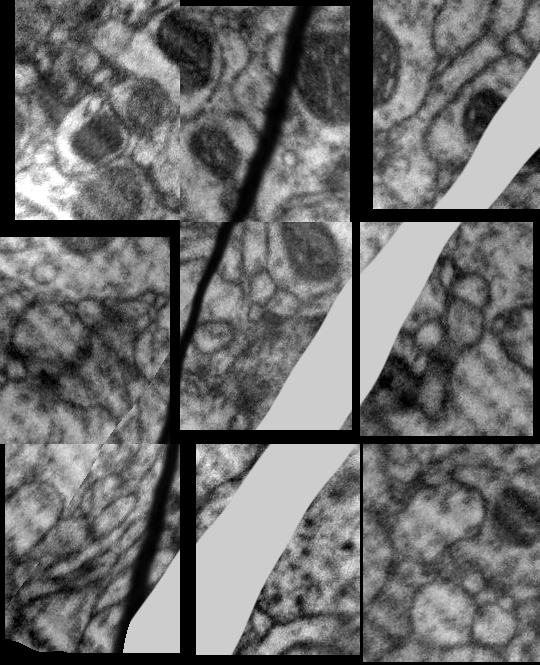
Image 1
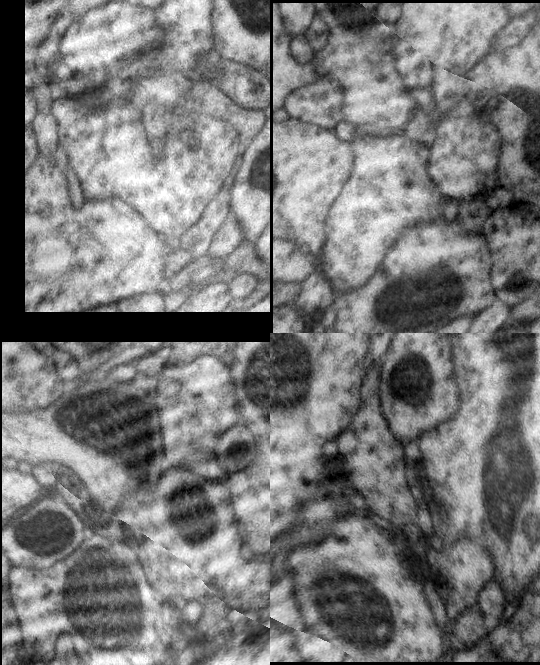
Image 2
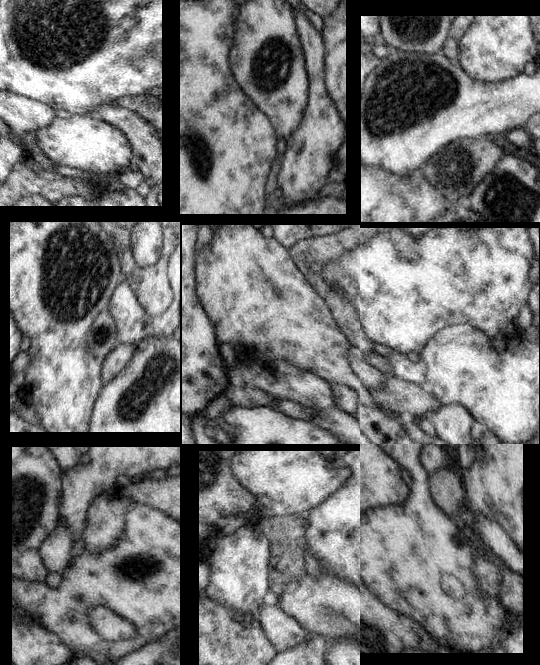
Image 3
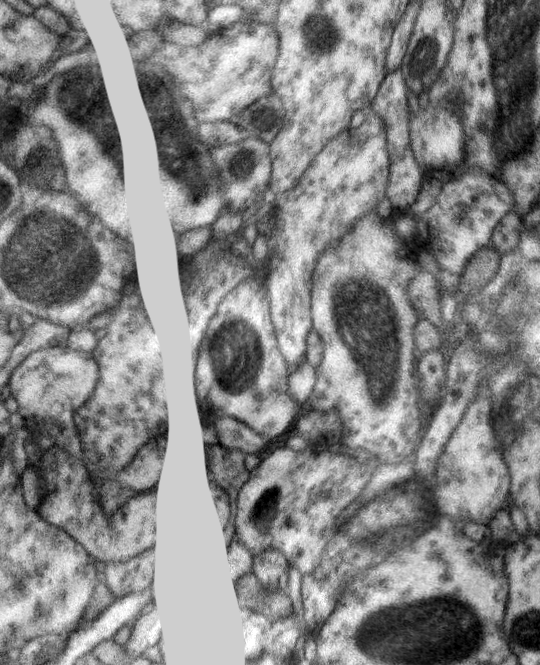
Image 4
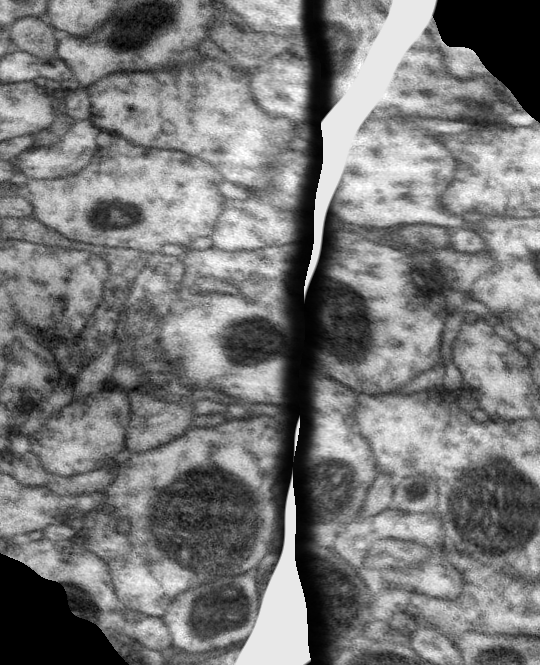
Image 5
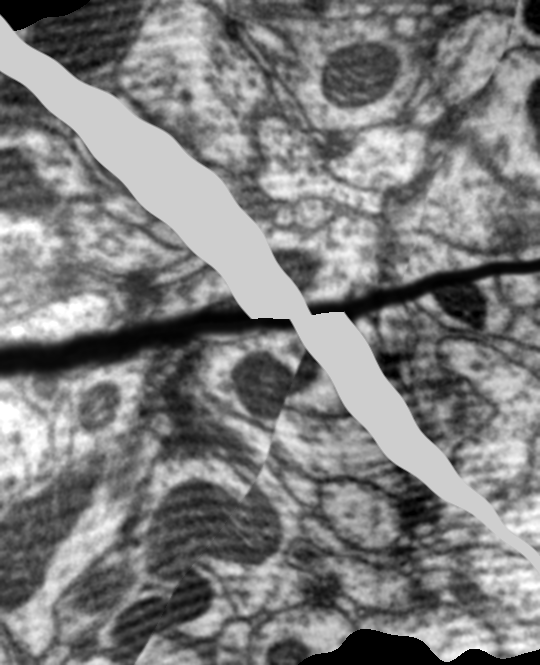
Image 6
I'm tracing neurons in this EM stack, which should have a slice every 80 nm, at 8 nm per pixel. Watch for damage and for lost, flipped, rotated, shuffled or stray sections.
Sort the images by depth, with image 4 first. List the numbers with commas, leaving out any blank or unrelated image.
4, 6, 2, 5, 3, 1

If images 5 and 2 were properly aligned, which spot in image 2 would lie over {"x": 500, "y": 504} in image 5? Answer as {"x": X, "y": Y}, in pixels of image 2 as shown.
{"x": 285, "y": 375}

